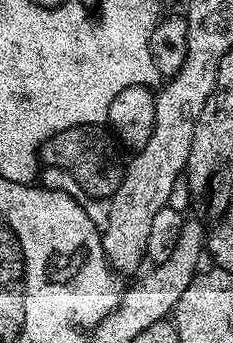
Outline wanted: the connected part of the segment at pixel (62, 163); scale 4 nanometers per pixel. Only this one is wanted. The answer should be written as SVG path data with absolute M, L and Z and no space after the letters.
M75 126L46 139L40 147L40 160L45 167L65 170L80 185L82 193L92 198L111 200L114 192L118 192L118 184L122 184L126 165L125 159L120 159L115 145L117 143L107 129L100 126Z

